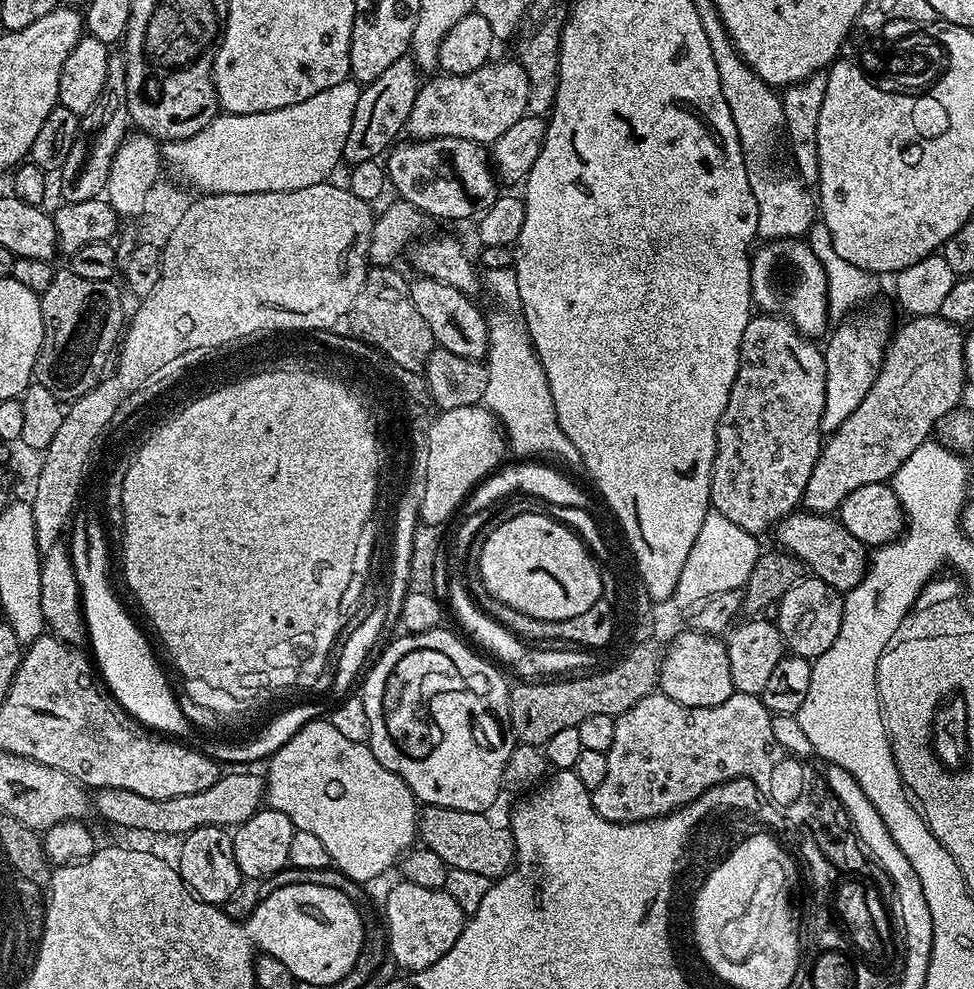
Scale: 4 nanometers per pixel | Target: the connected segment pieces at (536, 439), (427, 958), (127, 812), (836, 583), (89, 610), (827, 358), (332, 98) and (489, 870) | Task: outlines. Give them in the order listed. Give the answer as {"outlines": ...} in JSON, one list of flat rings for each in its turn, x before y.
{"outlines":[[[489,268,483,273,482,284,492,295,496,303,496,309,492,316,487,317,488,323,488,355,486,363,488,366,488,381,486,382,486,394,482,404,493,416,496,417,505,437,507,447,511,455,516,458,546,458,542,456,557,456,568,464,576,464,580,459,574,442,558,426,558,418,554,410,554,398,550,398,550,382,546,378,546,370,542,370,542,362,532,345,532,339,528,333,528,327,524,321,524,313,520,310,520,299,518,298,518,278,515,271,509,268]],[[399,882,388,892,388,901,384,904,384,920,388,923,388,948,391,959,395,960,401,969,417,972,426,966,434,966,442,954,458,942,458,934,462,934,466,923,466,911,444,888,427,889,423,886]],[[250,770,225,771,210,786,198,794,186,794,182,798,142,798,142,794,133,794,130,790,102,788,95,793,94,808,108,824,119,828,152,831,158,838,162,834,174,834,185,837,189,832,202,826,218,826,229,830,237,824,246,822,255,812,260,811,266,800,266,780,263,775,255,776]],[[798,510,785,516,776,526,779,544,785,551,803,561,805,567,827,585,847,594,854,586,858,586,868,572,870,552,864,545,842,526,840,520,830,514,809,513]],[[92,518,86,524,86,562,76,570,85,633,89,646,92,646,91,655,105,687,116,701,145,728,170,736,173,730,178,730,178,718,164,718,162,680,167,673,153,645,150,646,127,613,127,607,117,599,111,579,108,580,108,544,103,521,98,520]],[[860,310,857,311,855,314,849,314,843,319,839,321,840,324,837,326,836,329,833,327,831,329,830,335,827,337,828,345,823,345,822,351,824,353,824,361,826,362,826,406,822,410,822,422,820,423,820,431,824,434,831,434,838,430,840,426,842,426,842,422,846,420,846,418,849,418,850,414,854,413,854,410,858,409,858,406,861,405,862,400,866,398,866,394,870,392,871,384,875,381,876,378,878,378,880,367,883,364,884,360,884,353,887,349,888,342,890,339,890,327,888,328,888,316,884,312,864,312,868,310]],[[349,78,306,102,286,106,269,112,254,114,217,114,198,134,183,141,182,146,168,146,162,156,168,160,201,193,258,194,259,192,285,192,302,190,302,186,323,184,344,160,346,137,350,135,350,122,354,122,354,106,358,106,361,85]],[[428,806,418,816,418,840,429,848,449,869,469,872,472,876,485,876,485,881,495,882,505,876,516,862,516,847,511,831,495,824,482,812,450,810,442,806]]]}

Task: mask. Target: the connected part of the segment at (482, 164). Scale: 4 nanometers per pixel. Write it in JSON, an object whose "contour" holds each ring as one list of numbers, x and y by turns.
{"contour":[[434,138,397,143,387,153,386,171,395,195,436,220,468,220,494,206,498,176,485,145,466,138]]}

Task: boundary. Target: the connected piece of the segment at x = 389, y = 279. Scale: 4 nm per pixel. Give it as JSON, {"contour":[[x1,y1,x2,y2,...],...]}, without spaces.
{"contour":[[392,266,369,267,368,277,354,298,354,306,349,310,346,324,352,327,353,337,371,344,386,358,402,366,405,370,423,373,430,354,438,347,434,334,430,334,430,326,426,326,422,314,418,314,418,306,414,306,414,298,409,281]]}

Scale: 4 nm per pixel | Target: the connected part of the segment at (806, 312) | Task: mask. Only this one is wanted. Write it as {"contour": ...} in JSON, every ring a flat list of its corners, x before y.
{"contour":[[800,238,770,240,761,245,760,249,757,247,751,253,750,286,753,305,761,313,783,316,796,327,801,336,823,337,830,324,828,279,826,270,822,270,822,262,818,262,814,250,810,250,807,242]]}

